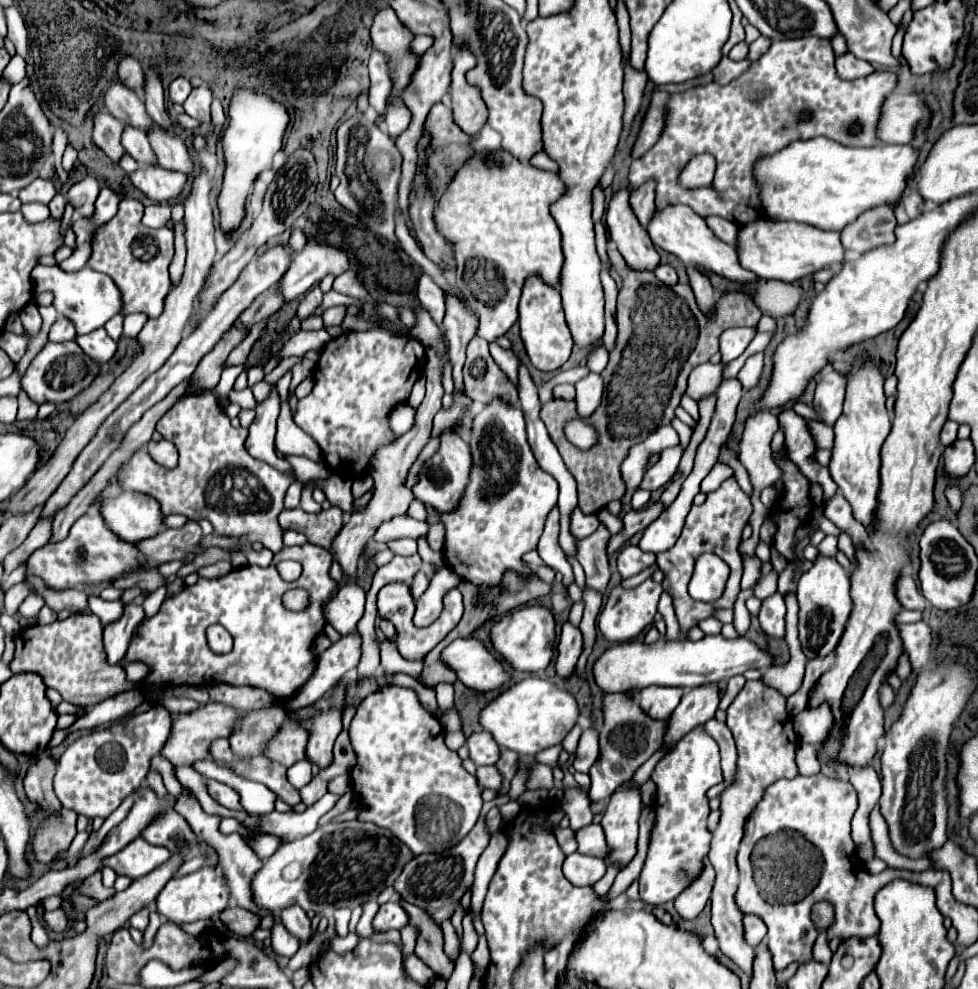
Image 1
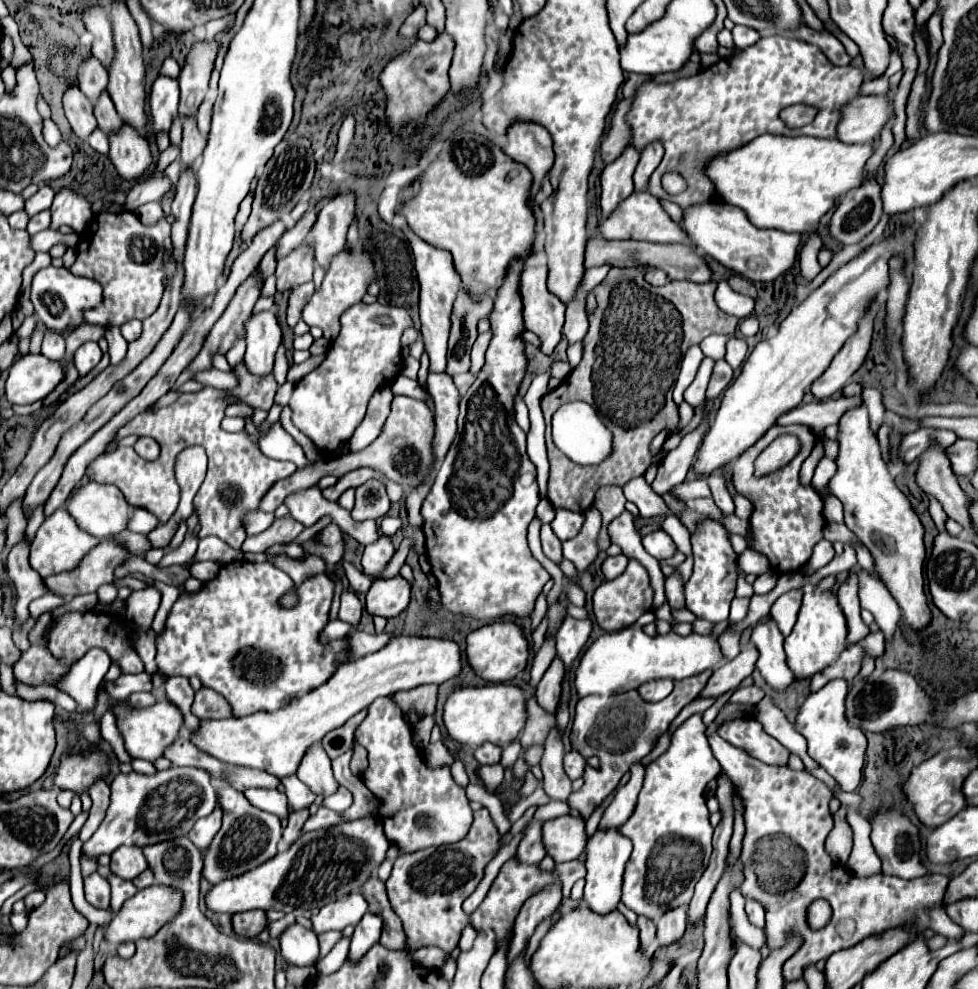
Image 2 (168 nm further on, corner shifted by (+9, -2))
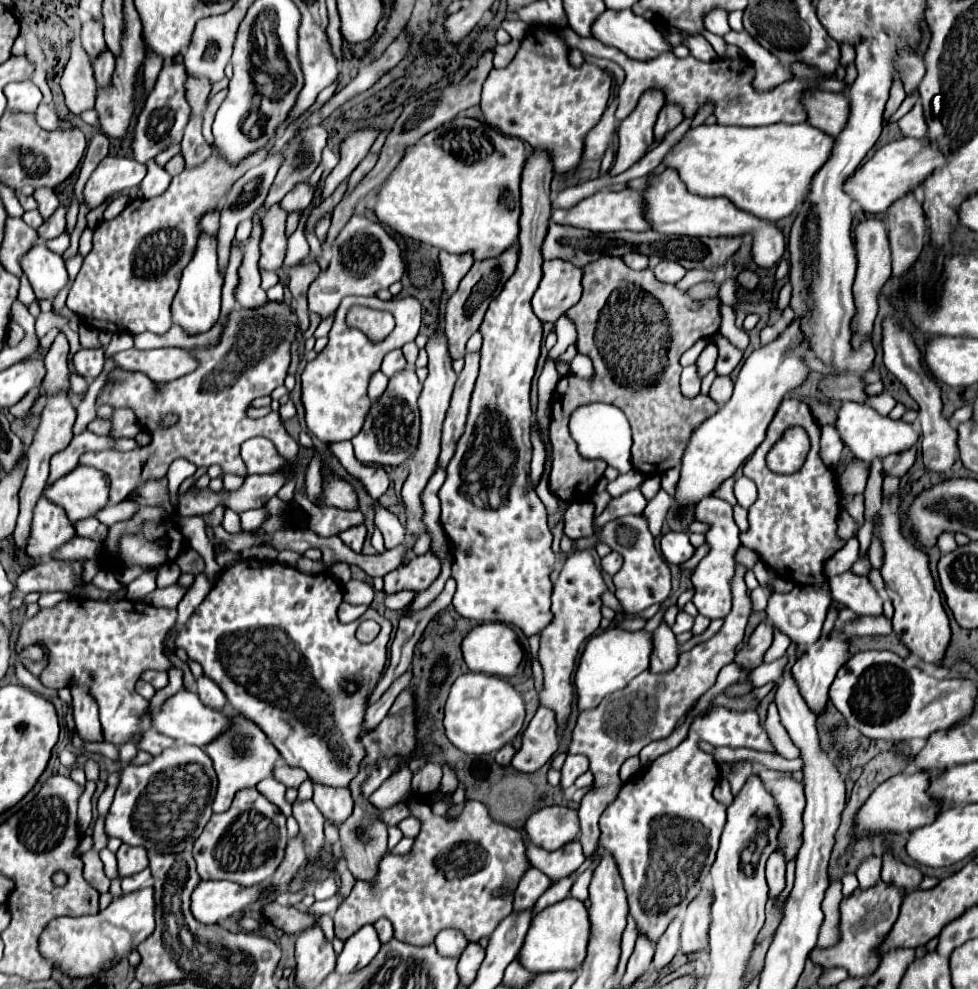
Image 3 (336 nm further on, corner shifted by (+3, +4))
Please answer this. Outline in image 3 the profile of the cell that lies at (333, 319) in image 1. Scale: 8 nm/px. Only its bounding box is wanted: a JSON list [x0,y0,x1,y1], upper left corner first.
[309,217,403,319]

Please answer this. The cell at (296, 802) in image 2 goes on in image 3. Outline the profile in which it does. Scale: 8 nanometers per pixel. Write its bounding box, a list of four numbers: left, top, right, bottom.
[293,801,325,859]

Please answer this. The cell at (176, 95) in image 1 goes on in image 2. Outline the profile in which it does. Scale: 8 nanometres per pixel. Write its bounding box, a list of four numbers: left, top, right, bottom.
[149,75,179,133]

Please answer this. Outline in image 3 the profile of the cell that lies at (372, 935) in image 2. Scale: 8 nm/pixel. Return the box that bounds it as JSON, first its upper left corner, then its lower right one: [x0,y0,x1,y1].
[337,925,381,973]

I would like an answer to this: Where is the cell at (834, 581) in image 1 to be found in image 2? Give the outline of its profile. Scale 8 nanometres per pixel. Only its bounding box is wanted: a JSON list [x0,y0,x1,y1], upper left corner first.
[785,587,847,679]

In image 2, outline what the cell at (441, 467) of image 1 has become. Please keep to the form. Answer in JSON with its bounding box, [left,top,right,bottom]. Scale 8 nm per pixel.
[259,395,435,513]

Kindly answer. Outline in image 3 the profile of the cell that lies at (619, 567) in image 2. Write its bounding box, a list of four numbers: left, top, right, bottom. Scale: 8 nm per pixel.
[601,551,623,575]

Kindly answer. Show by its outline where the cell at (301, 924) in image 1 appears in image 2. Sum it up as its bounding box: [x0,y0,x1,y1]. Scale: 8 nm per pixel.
[281,925,319,967]

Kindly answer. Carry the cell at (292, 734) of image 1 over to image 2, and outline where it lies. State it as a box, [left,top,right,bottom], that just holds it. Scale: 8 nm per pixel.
[189,637,461,777]

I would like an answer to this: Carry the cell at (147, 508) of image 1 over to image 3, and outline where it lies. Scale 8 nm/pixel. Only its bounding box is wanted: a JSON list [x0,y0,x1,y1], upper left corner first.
[45,465,109,521]

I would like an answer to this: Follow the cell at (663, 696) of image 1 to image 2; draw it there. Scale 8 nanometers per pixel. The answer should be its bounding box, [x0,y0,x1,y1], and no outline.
[639,679,673,701]

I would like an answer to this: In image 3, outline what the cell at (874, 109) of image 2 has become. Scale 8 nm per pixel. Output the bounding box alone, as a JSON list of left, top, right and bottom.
[803,89,851,137]

